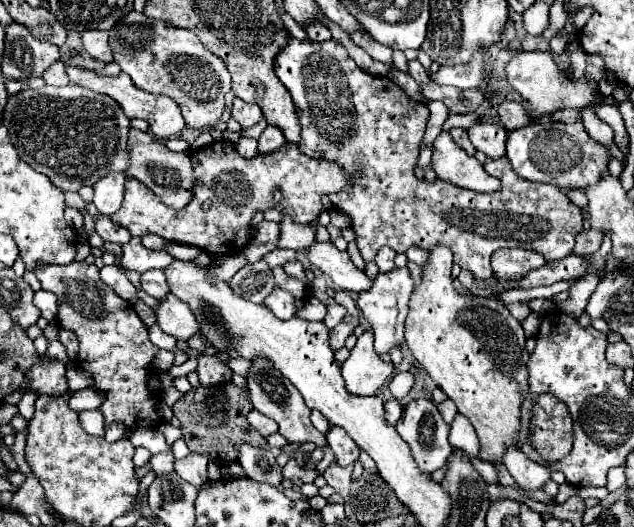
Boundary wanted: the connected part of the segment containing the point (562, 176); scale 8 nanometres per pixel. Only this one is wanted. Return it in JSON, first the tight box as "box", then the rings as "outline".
{"box":[507,119,611,189],"outline":[[[577,119],[575,123],[531,123],[521,129],[509,131],[507,139],[507,159],[517,175],[537,183],[557,185],[559,189],[585,189],[595,185],[601,175],[607,171],[611,161],[611,153],[605,145],[597,143],[589,137],[583,127],[583,121]]]}

